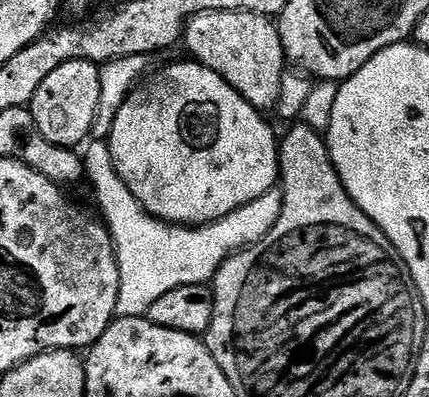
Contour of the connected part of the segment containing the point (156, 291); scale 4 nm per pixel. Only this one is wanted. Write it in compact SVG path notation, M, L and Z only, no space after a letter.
M93 139L83 149L83 173L97 196L99 216L109 226L113 250L119 263L119 299L117 317L143 317L151 303L175 287L209 285L225 260L248 245L259 243L279 223L283 211L283 192L280 188L268 189L259 199L251 199L243 207L231 211L223 219L210 225L186 227L170 225L152 217L131 195L127 183L119 179L111 159L108 140Z

